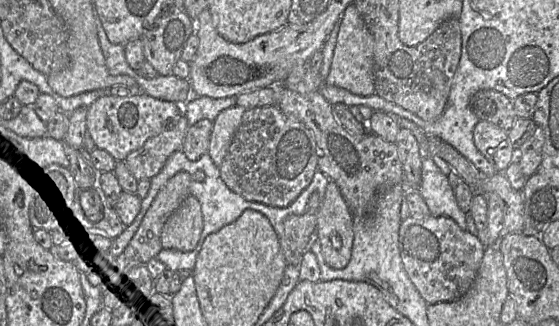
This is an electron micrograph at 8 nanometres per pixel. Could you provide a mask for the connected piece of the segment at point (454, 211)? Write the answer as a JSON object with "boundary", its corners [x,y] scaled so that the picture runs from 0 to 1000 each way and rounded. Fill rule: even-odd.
{"boundary":[[[773,482],[755,488],[755,540],[748,580],[775,663],[809,669],[828,706],[853,724],[853,699],[841,650],[834,660],[819,632],[801,543],[775,497]]]}

